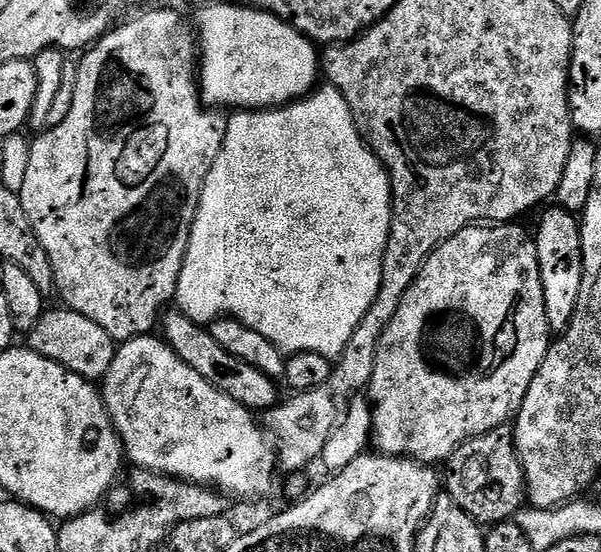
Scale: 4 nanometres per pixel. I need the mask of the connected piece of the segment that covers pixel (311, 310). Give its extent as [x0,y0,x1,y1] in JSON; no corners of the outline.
[174,83,391,359]

